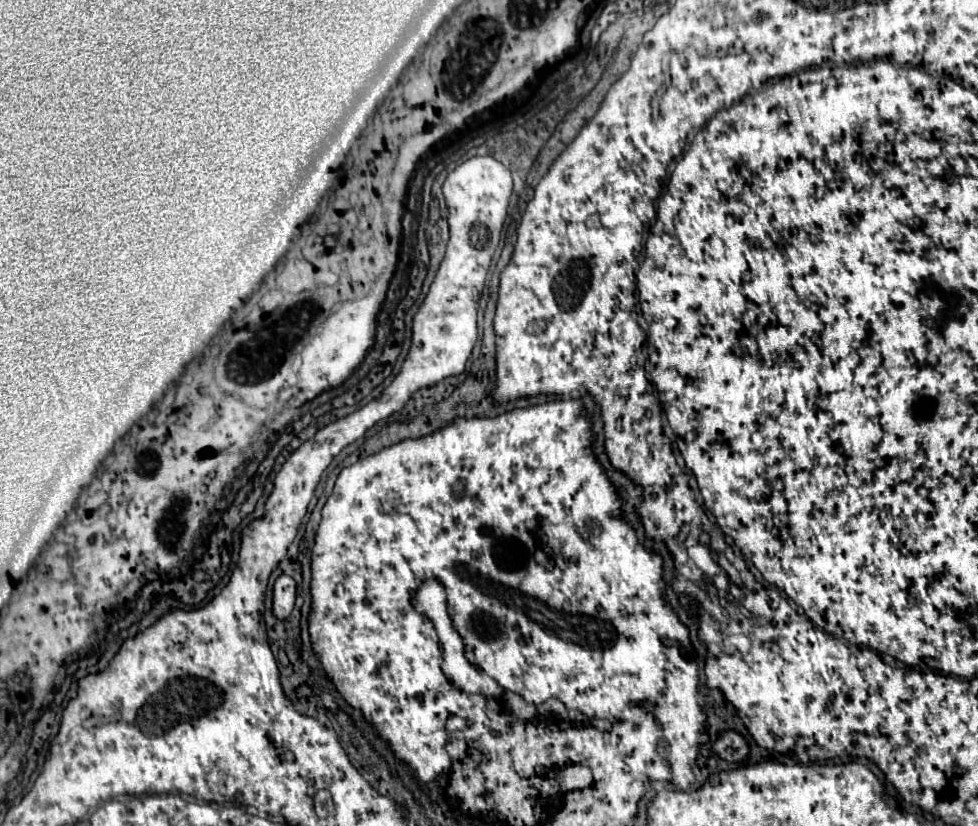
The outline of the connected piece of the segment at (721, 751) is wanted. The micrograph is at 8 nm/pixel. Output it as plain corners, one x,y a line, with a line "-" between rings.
733,730
719,734
719,738
713,744
713,750
721,758
725,758
729,762
745,762
749,758
749,744
747,744
747,740
741,734
733,732

